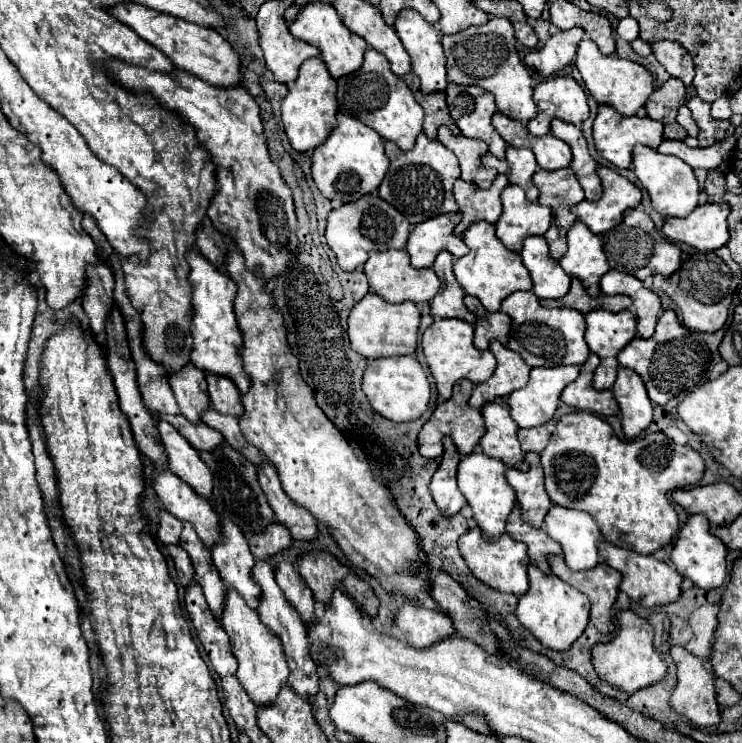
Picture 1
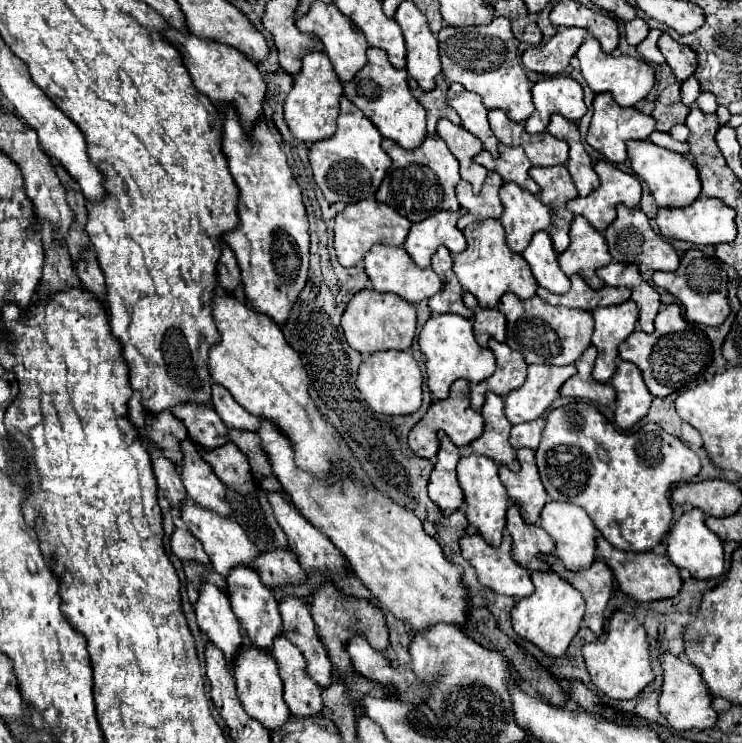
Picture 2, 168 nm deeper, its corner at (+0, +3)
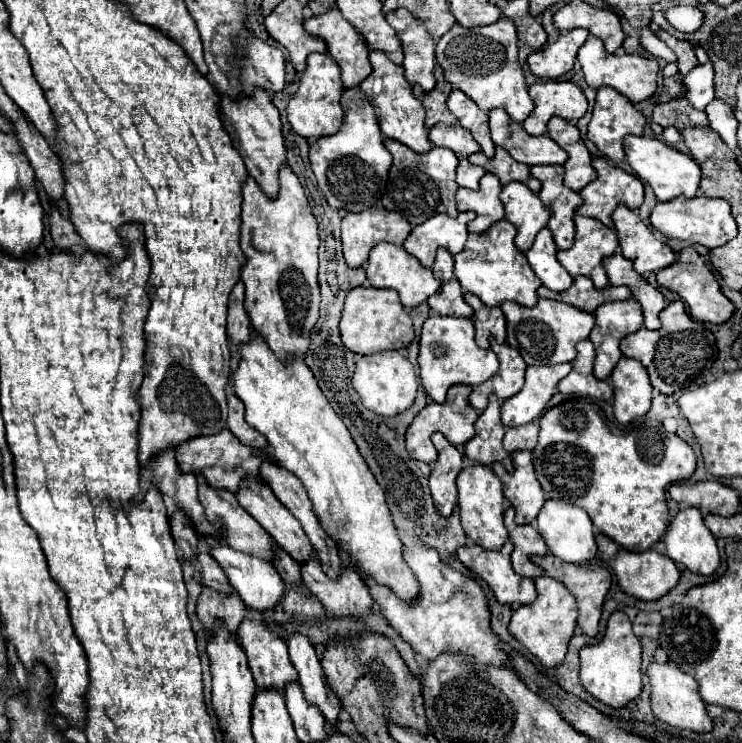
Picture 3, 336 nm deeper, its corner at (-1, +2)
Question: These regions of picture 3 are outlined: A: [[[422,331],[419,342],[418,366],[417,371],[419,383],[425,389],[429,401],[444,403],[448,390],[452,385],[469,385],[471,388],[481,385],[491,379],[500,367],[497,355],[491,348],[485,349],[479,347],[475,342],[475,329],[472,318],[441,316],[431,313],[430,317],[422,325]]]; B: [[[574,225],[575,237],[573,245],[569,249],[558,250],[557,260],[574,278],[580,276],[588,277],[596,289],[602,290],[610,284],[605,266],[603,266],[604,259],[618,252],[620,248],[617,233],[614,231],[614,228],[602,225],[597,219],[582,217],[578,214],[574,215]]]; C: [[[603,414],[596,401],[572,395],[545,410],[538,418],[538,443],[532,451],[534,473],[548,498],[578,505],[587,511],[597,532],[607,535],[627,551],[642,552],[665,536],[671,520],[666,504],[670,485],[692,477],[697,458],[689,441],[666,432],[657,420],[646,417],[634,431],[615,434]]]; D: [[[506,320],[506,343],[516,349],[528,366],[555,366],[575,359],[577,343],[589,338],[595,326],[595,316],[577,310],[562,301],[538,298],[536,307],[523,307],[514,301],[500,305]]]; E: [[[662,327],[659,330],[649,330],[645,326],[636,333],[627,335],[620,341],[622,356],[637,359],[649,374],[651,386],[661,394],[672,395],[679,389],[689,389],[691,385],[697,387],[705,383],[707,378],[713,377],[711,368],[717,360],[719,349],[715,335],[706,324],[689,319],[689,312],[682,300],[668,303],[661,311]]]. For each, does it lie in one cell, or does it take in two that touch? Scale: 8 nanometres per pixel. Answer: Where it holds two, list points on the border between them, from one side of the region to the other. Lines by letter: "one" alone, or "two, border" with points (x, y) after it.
A: one
B: one
C: one
D: one
E: one

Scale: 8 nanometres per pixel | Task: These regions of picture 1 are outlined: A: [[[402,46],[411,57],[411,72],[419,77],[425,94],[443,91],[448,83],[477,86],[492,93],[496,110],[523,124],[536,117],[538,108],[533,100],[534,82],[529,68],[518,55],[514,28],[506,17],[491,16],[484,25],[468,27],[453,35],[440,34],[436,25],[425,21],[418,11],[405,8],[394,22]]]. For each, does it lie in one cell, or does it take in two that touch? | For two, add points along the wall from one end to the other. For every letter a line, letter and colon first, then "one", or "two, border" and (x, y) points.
A: two, border (440, 34), (441, 48), (445, 57), (446, 78), (449, 81)

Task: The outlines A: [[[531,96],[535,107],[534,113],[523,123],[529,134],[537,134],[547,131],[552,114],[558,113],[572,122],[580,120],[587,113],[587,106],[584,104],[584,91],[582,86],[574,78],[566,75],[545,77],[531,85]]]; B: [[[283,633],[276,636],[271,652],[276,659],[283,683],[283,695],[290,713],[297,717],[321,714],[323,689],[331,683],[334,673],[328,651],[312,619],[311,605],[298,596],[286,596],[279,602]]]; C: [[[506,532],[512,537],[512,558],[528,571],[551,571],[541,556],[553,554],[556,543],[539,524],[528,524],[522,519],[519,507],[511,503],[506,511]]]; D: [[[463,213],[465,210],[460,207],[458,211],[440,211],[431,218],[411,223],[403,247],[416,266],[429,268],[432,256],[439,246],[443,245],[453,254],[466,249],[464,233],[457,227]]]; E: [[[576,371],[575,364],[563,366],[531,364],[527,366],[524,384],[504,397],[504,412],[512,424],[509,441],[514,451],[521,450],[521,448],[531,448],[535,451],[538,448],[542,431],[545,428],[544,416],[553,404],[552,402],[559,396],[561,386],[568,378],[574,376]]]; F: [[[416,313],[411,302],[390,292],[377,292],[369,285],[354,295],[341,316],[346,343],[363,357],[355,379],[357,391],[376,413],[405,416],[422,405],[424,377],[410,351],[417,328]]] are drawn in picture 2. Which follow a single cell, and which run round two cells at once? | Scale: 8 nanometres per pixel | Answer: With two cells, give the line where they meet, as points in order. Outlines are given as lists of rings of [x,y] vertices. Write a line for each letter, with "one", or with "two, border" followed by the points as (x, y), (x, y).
A: one
B: two, border (282, 633), (300, 651), (306, 662), (307, 673), (322, 689)
C: one
D: one
E: two, border (543, 418), (527, 421), (512, 425)
F: two, border (409, 350), (384, 349), (365, 353), (362, 356)

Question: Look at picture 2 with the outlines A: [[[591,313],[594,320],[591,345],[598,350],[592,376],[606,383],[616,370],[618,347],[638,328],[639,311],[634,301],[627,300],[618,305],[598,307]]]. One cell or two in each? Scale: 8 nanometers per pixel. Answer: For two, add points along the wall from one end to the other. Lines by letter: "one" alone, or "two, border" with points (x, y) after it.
A: one

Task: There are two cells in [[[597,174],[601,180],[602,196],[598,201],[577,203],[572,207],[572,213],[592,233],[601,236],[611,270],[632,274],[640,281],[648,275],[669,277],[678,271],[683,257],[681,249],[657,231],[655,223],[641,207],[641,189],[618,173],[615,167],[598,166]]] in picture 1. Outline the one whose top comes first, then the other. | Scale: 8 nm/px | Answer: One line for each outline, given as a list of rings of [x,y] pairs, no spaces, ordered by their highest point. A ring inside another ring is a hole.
[[[598,166],[602,196],[598,201],[583,200],[572,207],[577,220],[586,224],[592,233],[601,236],[620,225],[624,211],[641,206],[642,193],[632,181],[623,177],[615,167]]]
[[[641,206],[624,211],[620,225],[605,231],[601,239],[611,270],[632,274],[640,281],[644,281],[648,275],[669,277],[678,271],[682,262],[683,254],[678,244],[671,243],[657,231],[655,223]]]

